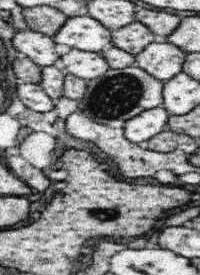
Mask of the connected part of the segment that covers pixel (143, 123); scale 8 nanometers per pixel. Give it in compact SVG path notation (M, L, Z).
M163 106L144 110L124 123L124 135L126 139L136 144L150 140L166 130L170 115Z

